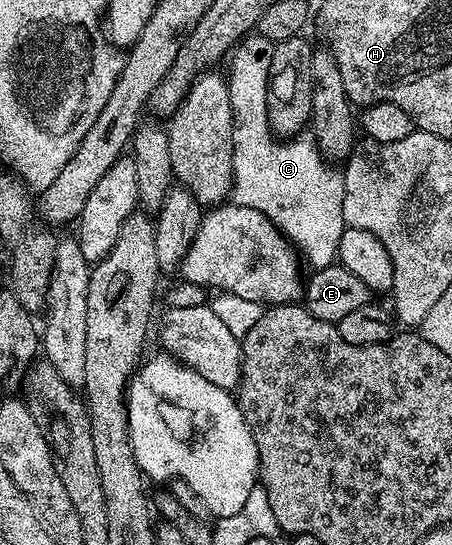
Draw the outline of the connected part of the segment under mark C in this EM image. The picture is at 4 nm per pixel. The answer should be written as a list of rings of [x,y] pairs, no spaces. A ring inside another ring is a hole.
[[[248,35],[235,46],[229,57],[231,73],[229,72],[227,86],[231,96],[231,114],[235,117],[233,179],[229,197],[234,204],[261,211],[261,215],[269,218],[283,232],[283,236],[301,254],[302,260],[306,264],[307,261],[311,264],[312,270],[324,269],[326,265],[336,264],[341,235],[345,228],[343,174],[338,168],[335,170],[331,166],[334,164],[325,156],[324,150],[320,148],[314,136],[300,135],[290,139],[280,139],[272,133],[267,114],[267,81],[274,50],[275,42],[258,35]]]

